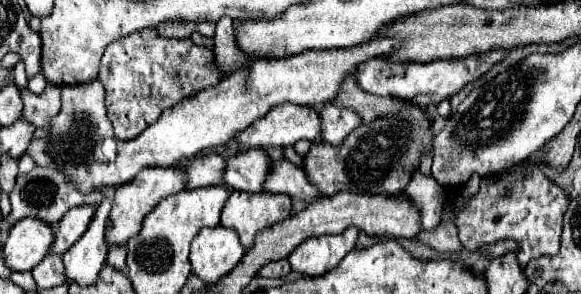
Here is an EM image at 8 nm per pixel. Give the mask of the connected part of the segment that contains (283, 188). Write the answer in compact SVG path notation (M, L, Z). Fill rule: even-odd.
M288 160L272 162L272 176L268 176L264 190L286 194L292 200L302 200L306 204L322 196L320 190L312 182L308 182L306 172Z

